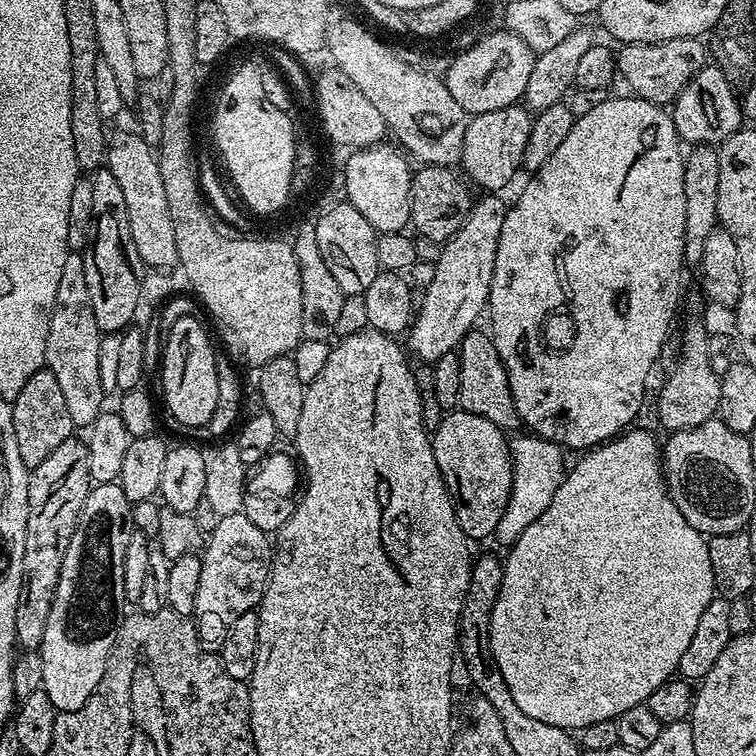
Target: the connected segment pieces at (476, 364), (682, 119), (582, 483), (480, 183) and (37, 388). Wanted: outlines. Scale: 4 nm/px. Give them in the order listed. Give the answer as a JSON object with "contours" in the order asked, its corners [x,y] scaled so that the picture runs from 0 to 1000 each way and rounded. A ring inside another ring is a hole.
{"contours":[[[[626,437],[611,447],[606,462],[608,488],[606,489],[607,538],[622,548],[638,549],[668,569],[689,565],[688,549],[683,545],[683,533],[675,516],[672,496],[667,481],[656,467],[656,454],[644,438]]],[[[933,87],[913,103],[913,108],[897,124],[893,138],[888,139],[886,152],[894,179],[906,192],[951,192],[966,177],[981,167],[979,159],[980,128],[968,118],[970,107],[948,87]]],[[[827,570],[824,574],[771,599],[772,603],[762,615],[750,620],[743,643],[738,643],[738,653],[733,653],[733,664],[728,664],[728,669],[722,669],[722,675],[717,680],[717,685],[712,685],[700,694],[687,700],[688,710],[677,720],[677,726],[672,730],[672,737],[667,735],[664,745],[667,758],[664,759],[664,775],[659,783],[659,794],[648,808],[644,811],[648,817],[648,860],[653,865],[653,876],[659,881],[659,886],[665,897],[669,897],[669,905],[675,910],[675,915],[680,921],[680,927],[685,929],[685,935],[694,944],[701,944],[702,950],[712,951],[713,955],[725,955],[730,960],[741,962],[747,966],[758,966],[757,963],[778,963],[782,958],[794,958],[798,952],[806,955],[813,954],[817,947],[835,935],[856,929],[865,913],[870,907],[876,907],[882,899],[890,898],[896,893],[899,877],[902,876],[902,864],[907,861],[907,854],[913,854],[913,844],[918,844],[918,833],[923,829],[923,821],[929,819],[929,807],[934,807],[934,802],[939,802],[939,796],[948,787],[944,770],[944,755],[940,753],[939,728],[937,726],[937,714],[934,709],[918,700],[902,683],[897,669],[889,663],[888,653],[884,649],[884,642],[880,639],[880,624],[876,618],[876,593],[868,582],[857,571],[836,571]]],[[[687,136],[626,152],[619,160],[611,188],[608,217],[614,222],[612,231],[626,245],[630,242],[632,247],[640,249],[635,251],[660,255],[660,249],[669,247],[681,235],[683,226],[689,226],[696,187],[701,183],[704,171],[704,156],[705,149]]],[[[63,485],[49,489],[40,505],[29,511],[24,526],[15,530],[19,573],[24,579],[24,590],[20,597],[29,601],[29,611],[40,622],[56,616],[61,606],[66,606],[66,599],[82,590],[82,585],[97,581],[98,565],[87,538],[86,524],[77,511],[77,504]]]]}

